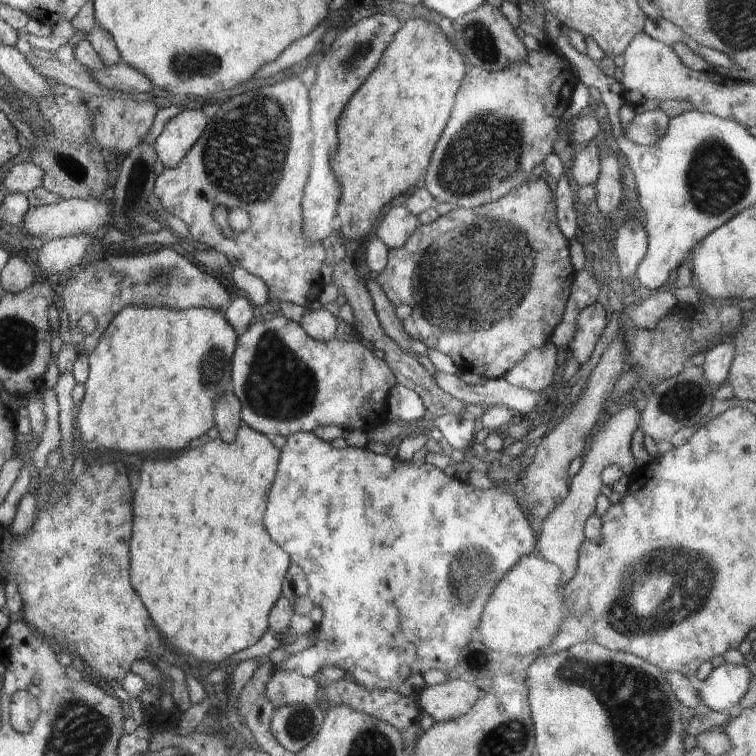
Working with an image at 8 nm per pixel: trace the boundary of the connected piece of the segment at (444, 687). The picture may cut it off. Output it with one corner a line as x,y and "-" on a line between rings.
455,676
445,684
428,685
417,694
419,709
435,721
446,722
464,716
478,702
476,684

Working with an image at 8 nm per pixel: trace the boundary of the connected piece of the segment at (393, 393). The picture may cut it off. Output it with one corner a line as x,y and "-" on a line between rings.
398,382
388,392
387,401
389,420
403,425
420,421
427,410
422,398
414,392
414,389
406,388

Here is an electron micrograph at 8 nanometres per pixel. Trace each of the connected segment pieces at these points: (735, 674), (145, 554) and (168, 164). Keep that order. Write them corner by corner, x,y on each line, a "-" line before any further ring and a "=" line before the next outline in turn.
724,663
718,668
714,667
706,680
697,681
698,696
708,708
723,712
740,704
752,678
754,676
746,665
=
241,424
236,433
236,440
232,444
226,444
222,440
210,440
206,444
200,444
196,448
178,452
176,456
160,456
160,458
146,458
140,468
140,486
134,496
134,522
132,522
132,540
130,540
130,580
132,588
142,598
144,606
148,608
154,624
162,632
162,636
172,642
176,648
180,648
184,654
196,656
198,662
220,663
229,659
232,654
253,646
270,631
268,615
274,604
282,594
284,574
290,566
288,554
272,542
272,538
266,534
262,516
266,510
266,494
274,482
277,472
277,464
280,459
280,451
265,434
252,430
248,425
=
186,109
166,122
156,138
154,150
165,168
176,168
196,140
202,136
207,117
201,109

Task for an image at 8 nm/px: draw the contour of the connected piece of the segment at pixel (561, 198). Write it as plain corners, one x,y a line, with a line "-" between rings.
564,172
558,178
558,184
555,192
556,199
556,218
560,232
572,240
576,234
576,212
574,212
574,202
576,201
575,193
570,188
568,173

